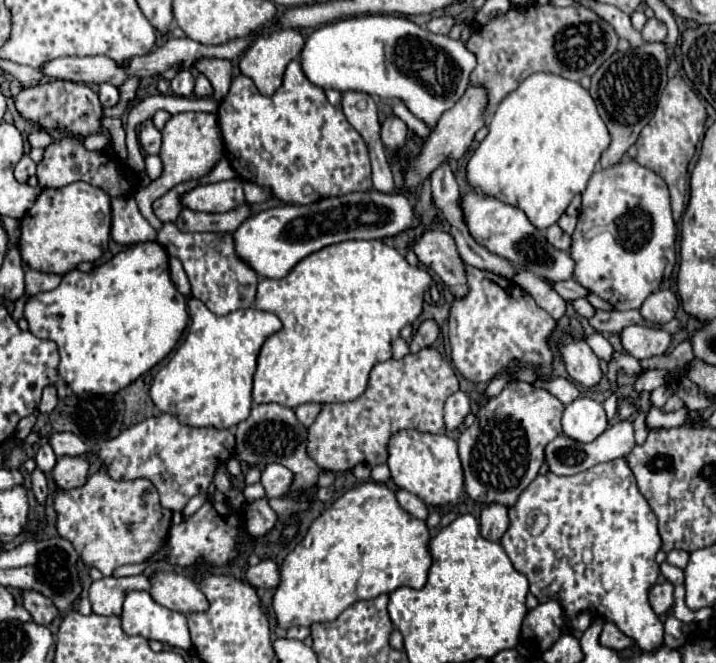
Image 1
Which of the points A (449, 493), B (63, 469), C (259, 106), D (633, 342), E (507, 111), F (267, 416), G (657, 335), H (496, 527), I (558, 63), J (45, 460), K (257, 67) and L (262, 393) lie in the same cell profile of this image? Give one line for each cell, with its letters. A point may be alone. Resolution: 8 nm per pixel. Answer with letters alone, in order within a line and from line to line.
A
B
C
D G
E
F
H
I
J
K
L

